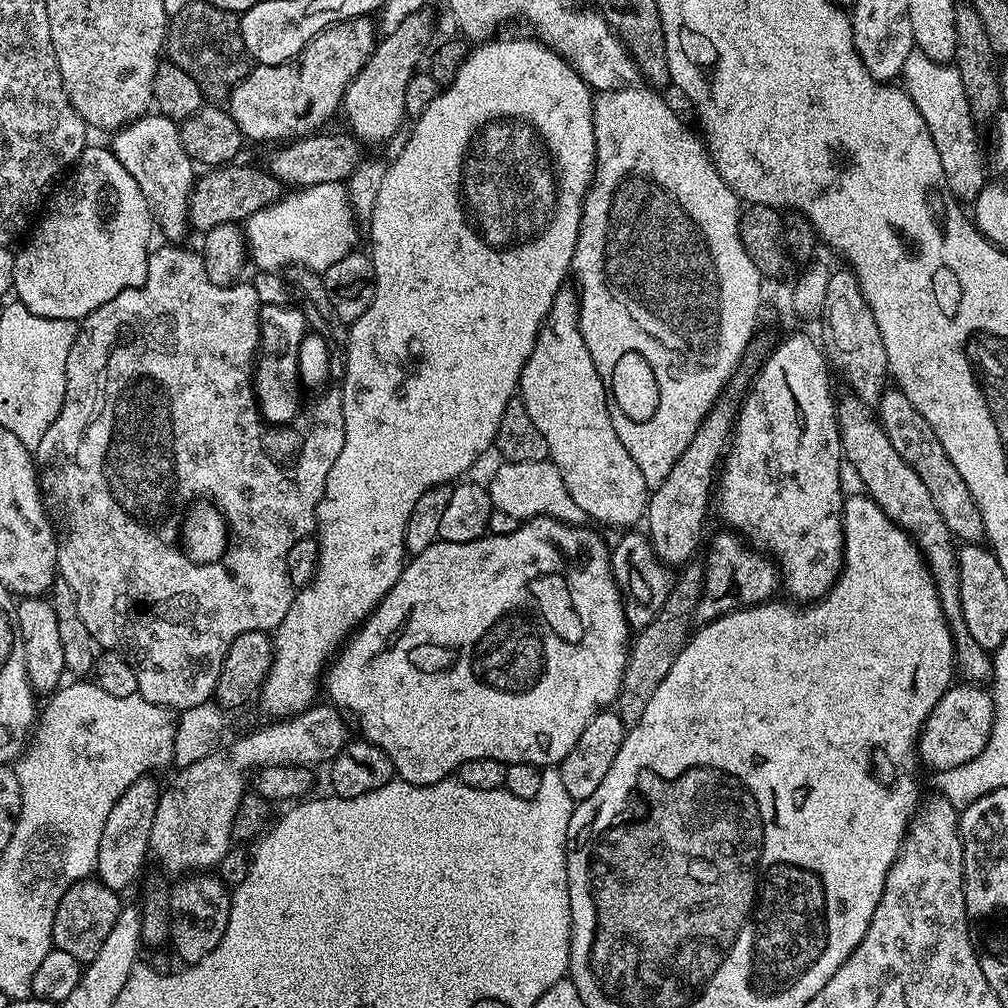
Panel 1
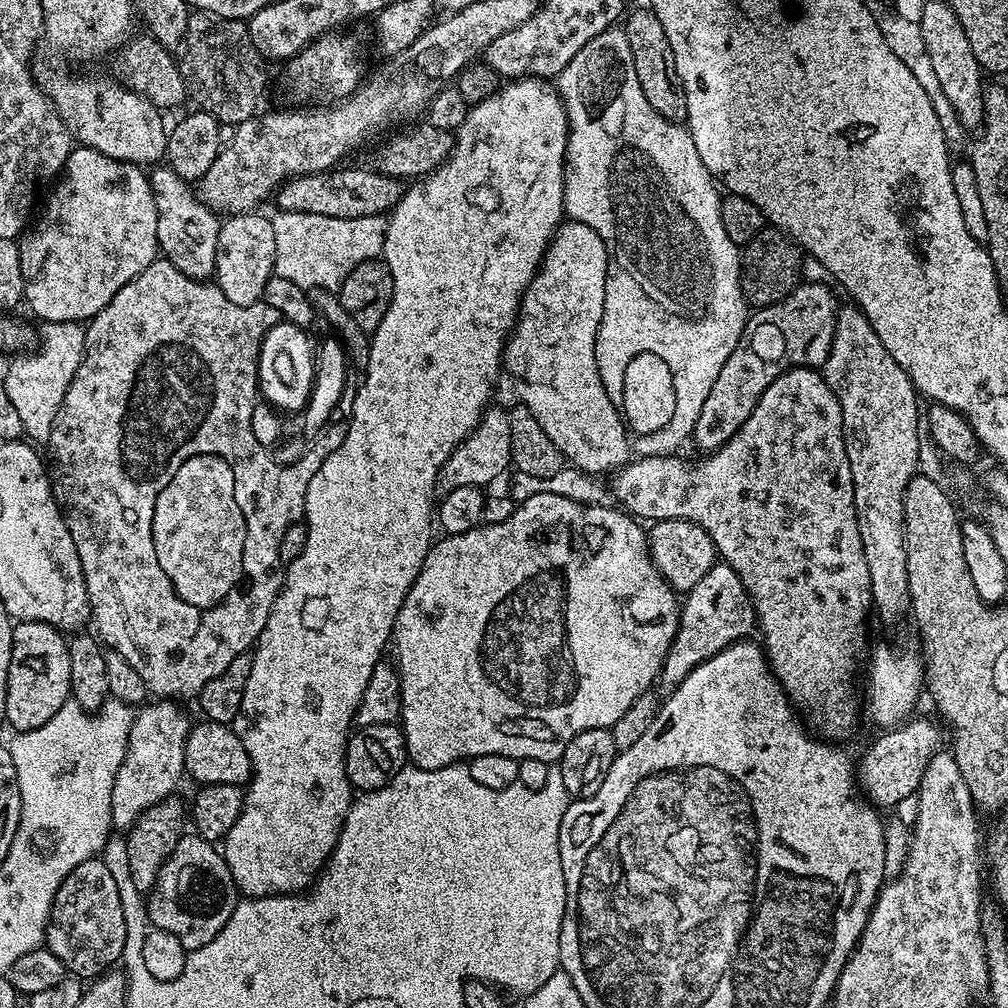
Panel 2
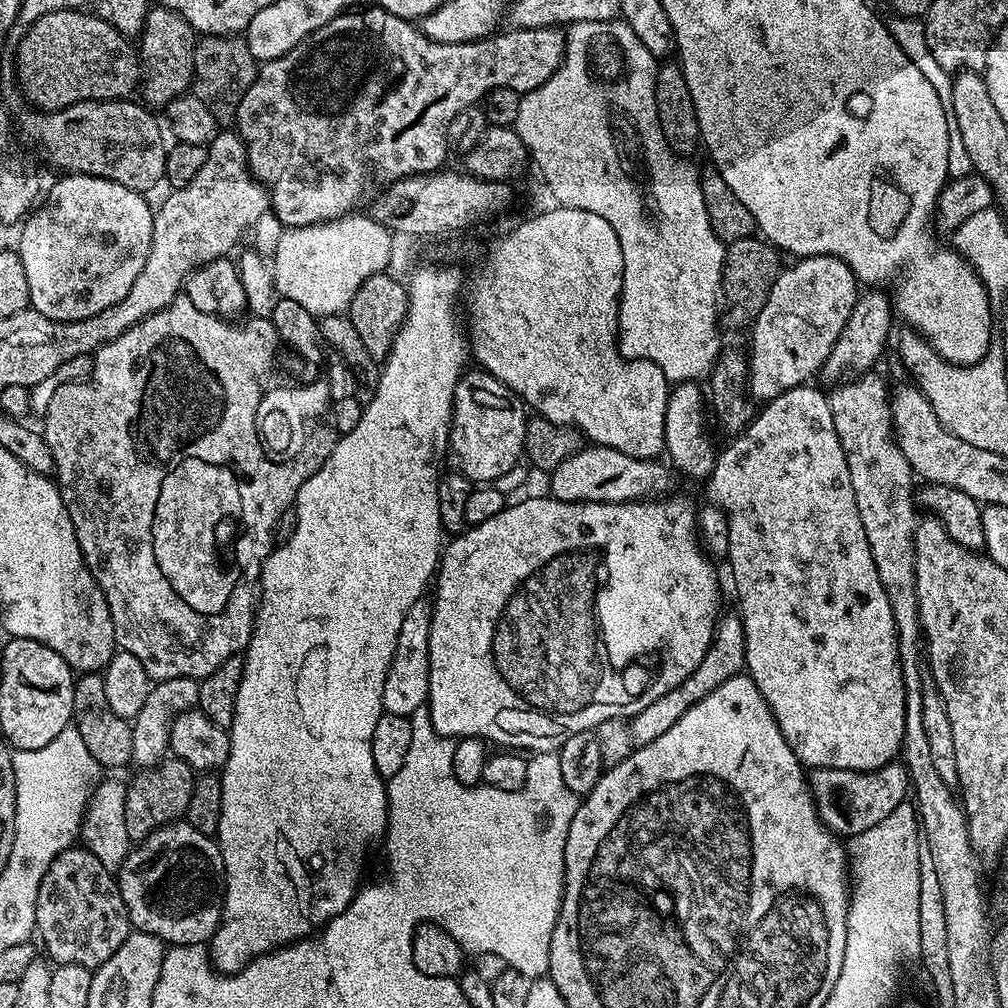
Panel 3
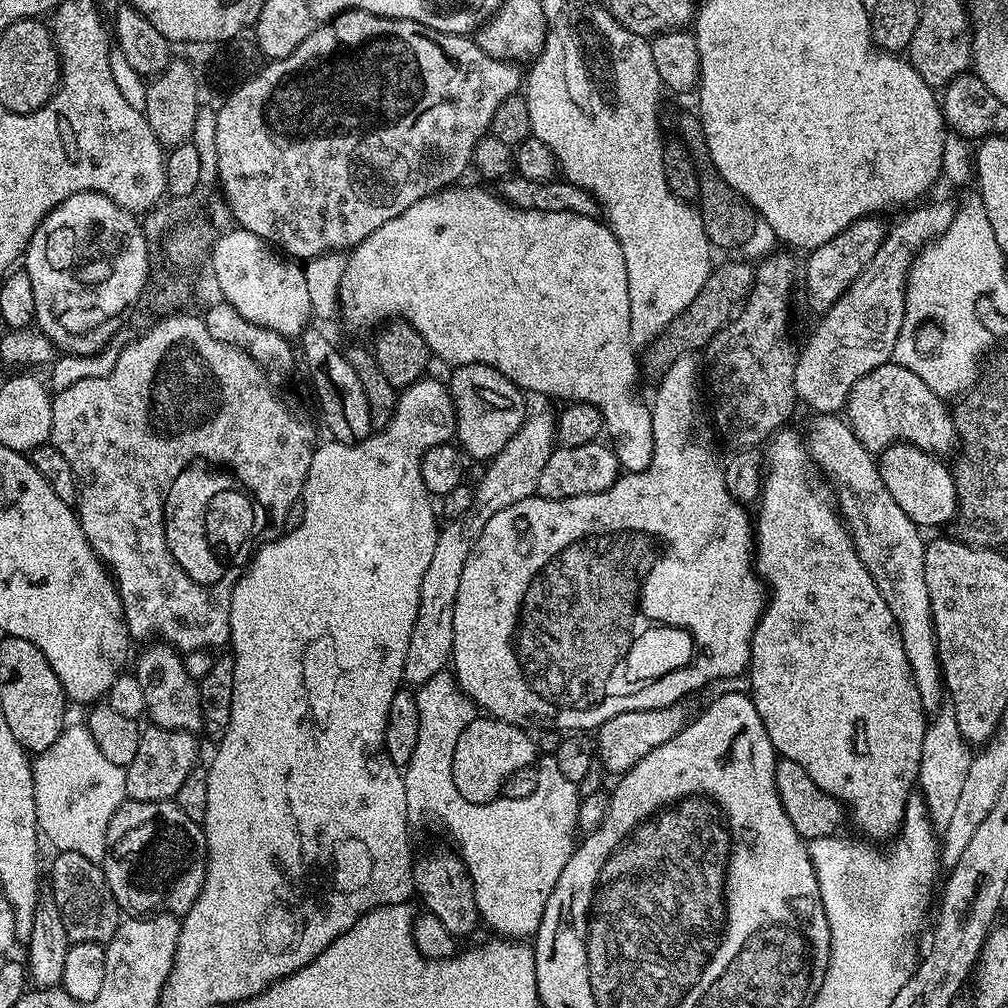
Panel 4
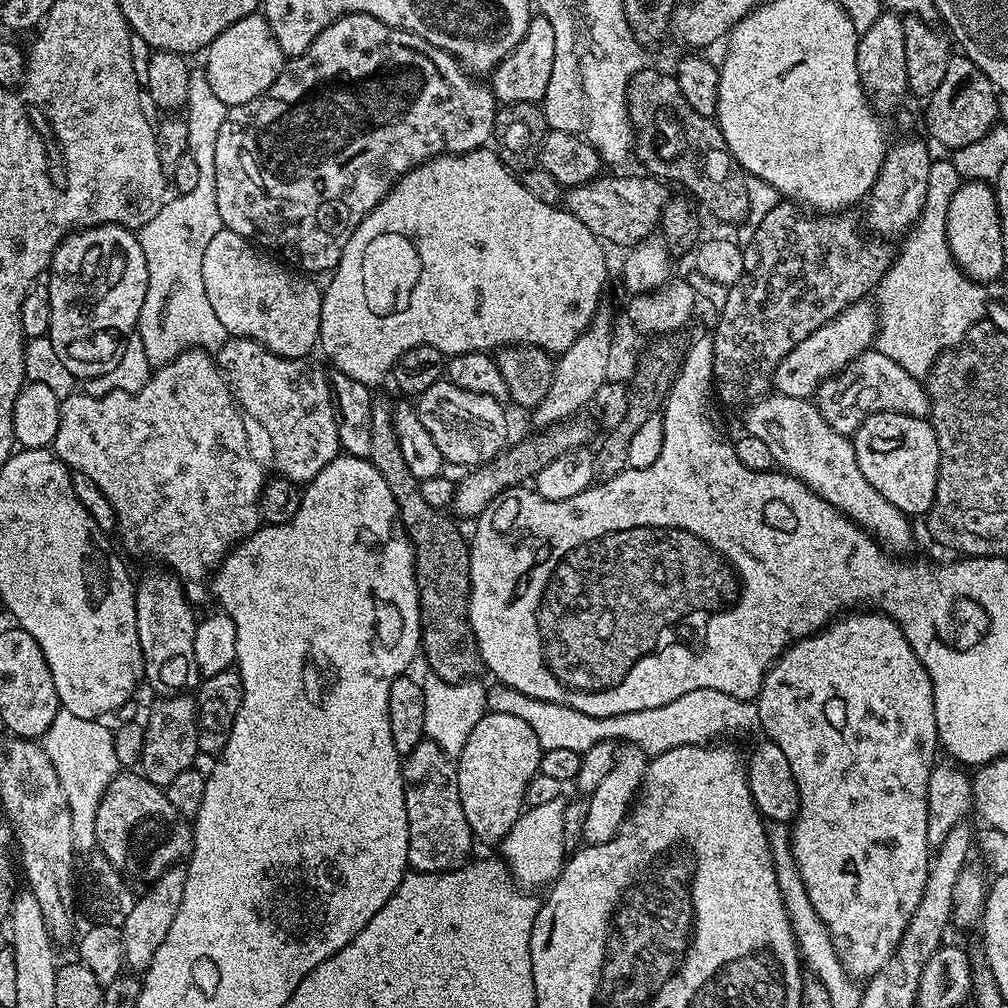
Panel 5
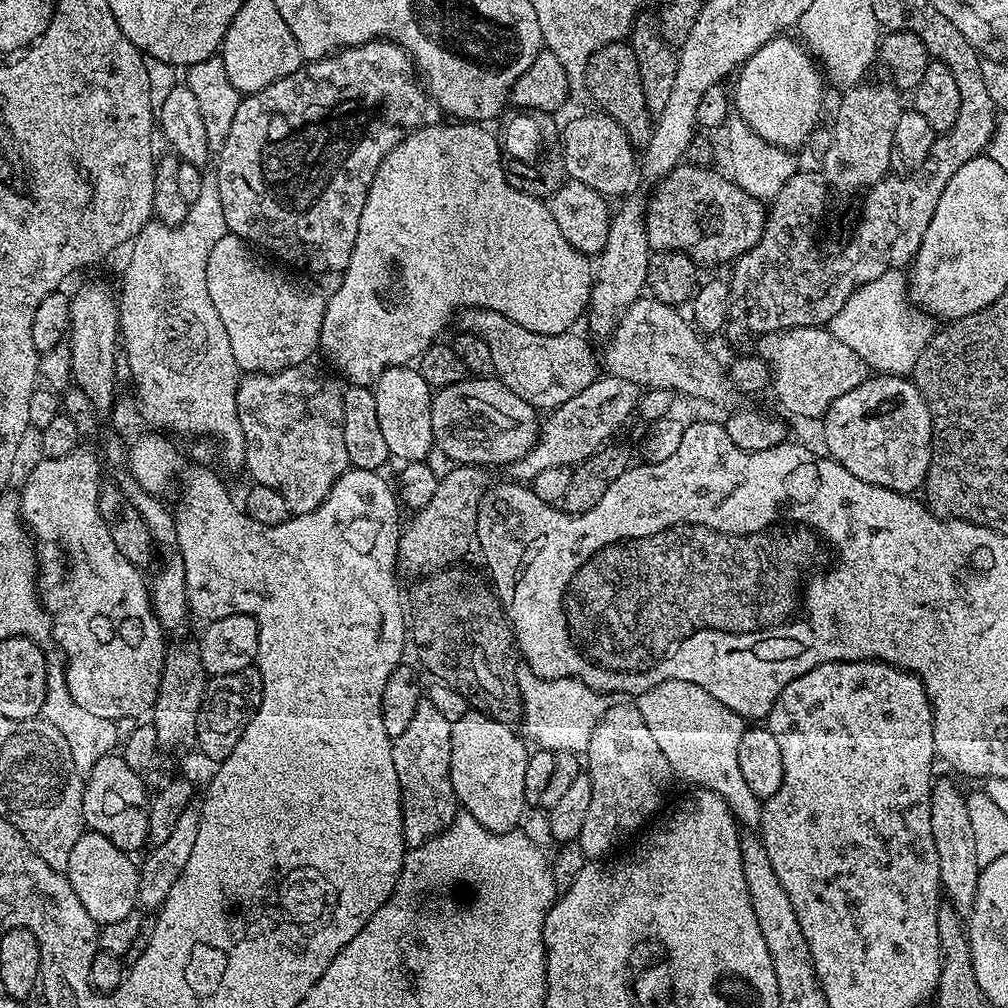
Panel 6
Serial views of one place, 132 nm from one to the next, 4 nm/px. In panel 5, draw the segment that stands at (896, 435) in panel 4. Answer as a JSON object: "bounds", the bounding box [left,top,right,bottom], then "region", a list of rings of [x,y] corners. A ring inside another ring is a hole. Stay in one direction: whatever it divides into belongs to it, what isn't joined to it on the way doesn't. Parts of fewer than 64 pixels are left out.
{"bounds":[814,350,930,437],"region":[[[875,350],[863,352],[851,360],[840,375],[825,380],[815,394],[814,403],[832,429],[847,437],[875,412],[904,412],[907,416],[922,417],[930,412],[925,385],[917,377],[906,374],[894,358],[886,358],[886,354]]]}

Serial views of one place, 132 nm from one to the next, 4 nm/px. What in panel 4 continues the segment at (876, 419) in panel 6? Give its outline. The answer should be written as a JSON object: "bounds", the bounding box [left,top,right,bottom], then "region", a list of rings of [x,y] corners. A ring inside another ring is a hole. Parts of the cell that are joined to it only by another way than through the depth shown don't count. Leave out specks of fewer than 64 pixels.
{"bounds":[878,444,958,529],"region":[[[892,444],[879,453],[878,463],[886,490],[902,510],[921,529],[936,528],[939,524],[951,525],[958,515],[956,506],[956,477],[943,459],[924,452],[913,444]]]}

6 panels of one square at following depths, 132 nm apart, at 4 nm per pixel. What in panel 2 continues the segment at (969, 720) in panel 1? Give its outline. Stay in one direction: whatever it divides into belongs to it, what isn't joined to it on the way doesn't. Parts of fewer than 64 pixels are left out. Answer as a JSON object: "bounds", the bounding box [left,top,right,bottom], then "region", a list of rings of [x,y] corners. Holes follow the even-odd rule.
{"bounds":[855,719,941,809],"region":[[[909,719],[907,722],[901,723],[899,726],[893,726],[887,730],[881,731],[880,737],[869,746],[864,752],[864,758],[859,760],[858,767],[855,769],[858,788],[866,797],[869,805],[875,806],[877,809],[892,808],[895,804],[900,804],[903,800],[911,801],[916,793],[920,790],[922,782],[922,774],[926,774],[926,766],[934,754],[941,751],[940,744],[940,728],[941,725],[935,724],[932,720],[916,720]]]}

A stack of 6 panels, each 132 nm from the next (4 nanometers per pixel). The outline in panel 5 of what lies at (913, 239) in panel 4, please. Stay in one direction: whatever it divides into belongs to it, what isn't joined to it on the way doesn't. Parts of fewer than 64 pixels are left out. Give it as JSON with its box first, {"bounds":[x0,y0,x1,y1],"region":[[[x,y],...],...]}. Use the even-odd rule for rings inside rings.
{"bounds":[771,299,878,400],"region":[[[863,299],[857,304],[851,304],[845,312],[814,330],[810,338],[802,338],[802,342],[798,342],[798,346],[794,346],[794,350],[790,350],[782,362],[778,362],[772,375],[771,387],[781,396],[803,400],[815,397],[825,380],[840,375],[851,360],[873,347],[877,327],[878,309],[875,303]]]}

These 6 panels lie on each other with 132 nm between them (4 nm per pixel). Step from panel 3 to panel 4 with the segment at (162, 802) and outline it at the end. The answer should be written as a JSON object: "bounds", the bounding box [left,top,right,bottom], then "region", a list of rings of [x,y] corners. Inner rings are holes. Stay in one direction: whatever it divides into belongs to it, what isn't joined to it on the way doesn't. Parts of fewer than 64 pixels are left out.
{"bounds":[124,727,197,802],"region":[[[145,727],[140,733],[138,754],[134,754],[134,762],[130,762],[124,769],[127,799],[138,802],[175,801],[182,782],[186,782],[186,774],[190,774],[197,767],[196,739],[197,733],[186,730]]]}

